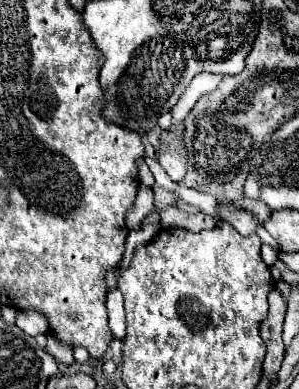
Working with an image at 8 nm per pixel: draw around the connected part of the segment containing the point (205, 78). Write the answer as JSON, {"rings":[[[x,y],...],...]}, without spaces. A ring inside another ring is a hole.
{"rings":[[[209,72],[197,74],[197,76],[191,80],[191,84],[187,86],[187,90],[185,90],[185,94],[181,96],[179,104],[172,109],[171,114],[173,118],[179,120],[179,122],[184,122],[185,116],[187,116],[189,110],[195,106],[195,102],[199,100],[199,96],[213,92],[213,90],[217,88],[217,84],[221,82],[221,78],[223,78],[223,74],[209,74]]]}

